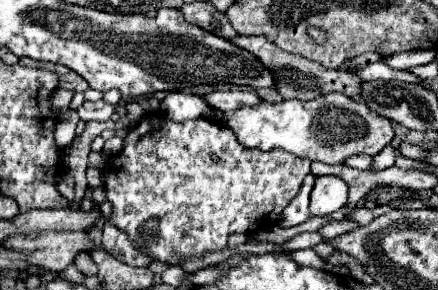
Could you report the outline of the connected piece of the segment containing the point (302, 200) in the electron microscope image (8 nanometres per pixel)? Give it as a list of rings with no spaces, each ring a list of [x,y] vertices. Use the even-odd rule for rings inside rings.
[[[308,174],[302,182],[300,192],[292,200],[292,204],[288,204],[288,208],[284,208],[282,220],[280,220],[282,228],[297,226],[308,220],[308,216],[310,216],[308,202],[310,202],[310,192],[312,192],[312,186],[314,186],[314,178],[316,178],[314,174]]]

